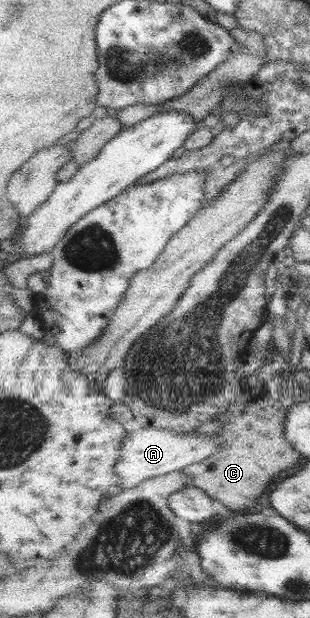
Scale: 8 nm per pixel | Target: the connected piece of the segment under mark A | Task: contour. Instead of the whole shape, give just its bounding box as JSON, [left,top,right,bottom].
[116,427,222,490]

